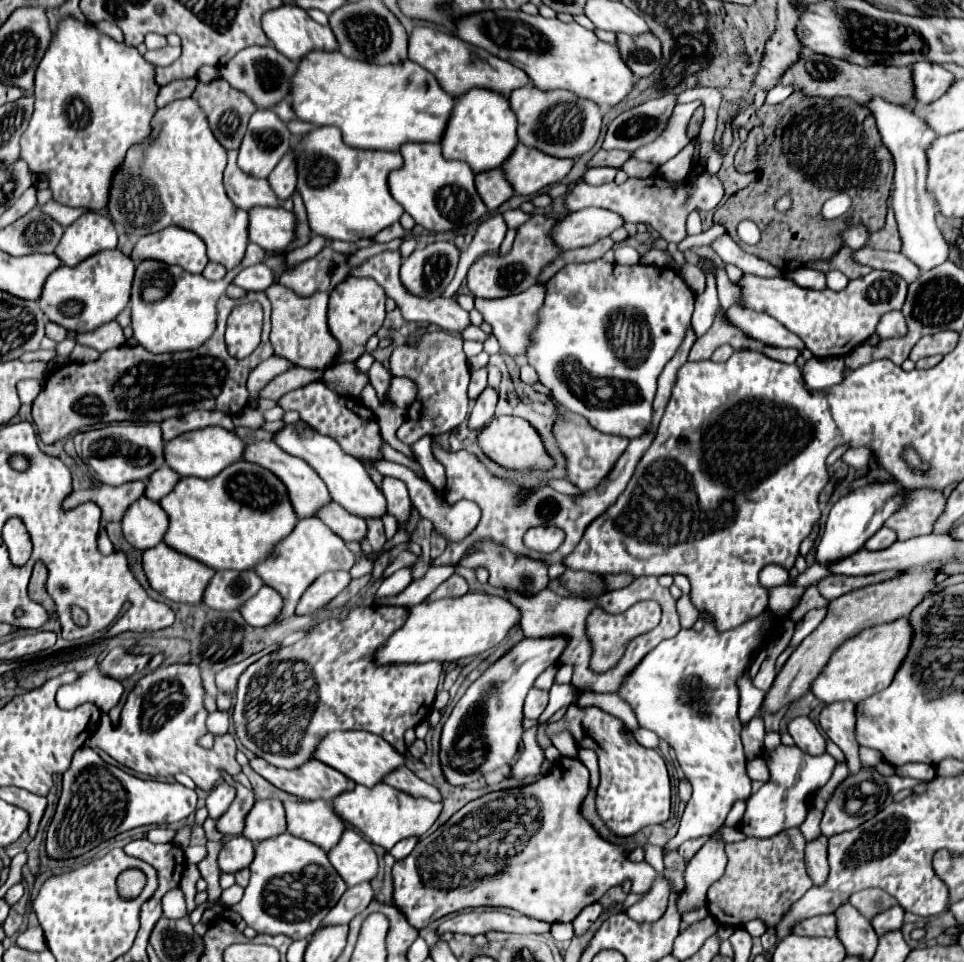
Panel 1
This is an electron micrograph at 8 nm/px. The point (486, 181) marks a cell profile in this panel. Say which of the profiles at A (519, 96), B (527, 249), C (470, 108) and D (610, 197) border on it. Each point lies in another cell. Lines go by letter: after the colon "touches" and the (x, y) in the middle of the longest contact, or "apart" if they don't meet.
A: apart
B: apart
C: touches (489, 169)
D: apart

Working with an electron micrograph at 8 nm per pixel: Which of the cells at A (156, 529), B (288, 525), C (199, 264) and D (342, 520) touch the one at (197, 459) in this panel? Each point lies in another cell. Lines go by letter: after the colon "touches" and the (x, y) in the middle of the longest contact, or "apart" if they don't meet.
A: apart
B: touches (215, 474)
C: apart
D: apart

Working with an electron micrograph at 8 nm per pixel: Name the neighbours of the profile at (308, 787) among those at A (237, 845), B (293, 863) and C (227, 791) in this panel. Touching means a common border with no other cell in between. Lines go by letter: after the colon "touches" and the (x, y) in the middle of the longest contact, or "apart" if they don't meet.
A: apart
B: apart
C: apart

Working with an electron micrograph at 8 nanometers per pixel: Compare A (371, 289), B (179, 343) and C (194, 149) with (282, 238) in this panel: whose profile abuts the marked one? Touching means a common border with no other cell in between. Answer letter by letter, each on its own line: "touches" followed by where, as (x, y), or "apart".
A: apart
B: touches (258, 245)
C: touches (247, 227)

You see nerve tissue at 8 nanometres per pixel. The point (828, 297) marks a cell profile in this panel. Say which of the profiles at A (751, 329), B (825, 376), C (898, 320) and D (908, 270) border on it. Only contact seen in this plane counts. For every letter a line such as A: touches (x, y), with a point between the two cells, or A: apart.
A: touches (779, 323)
B: touches (828, 356)
C: touches (882, 316)
D: touches (893, 273)

